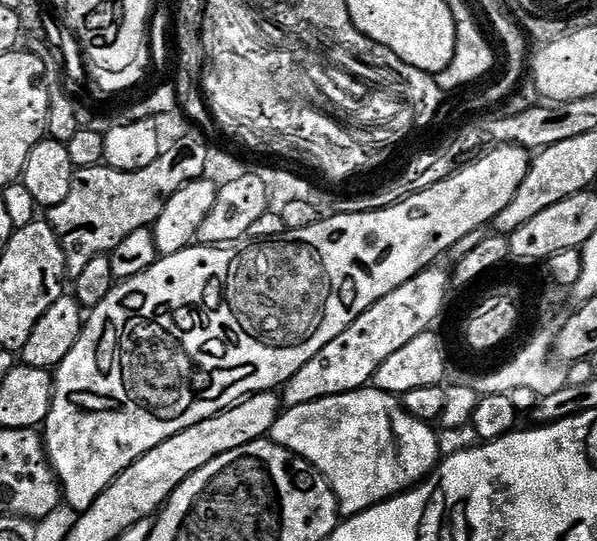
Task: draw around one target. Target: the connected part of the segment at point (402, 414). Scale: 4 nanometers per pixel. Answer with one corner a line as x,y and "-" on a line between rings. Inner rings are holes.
365,387
352,393
323,397
314,403
287,406
274,423
270,440
278,447
286,447
294,455
306,459
320,472
334,491
341,518
347,519
417,488
435,470
442,452
440,441
432,429
429,422
420,421
408,412
399,396
384,393
375,387

